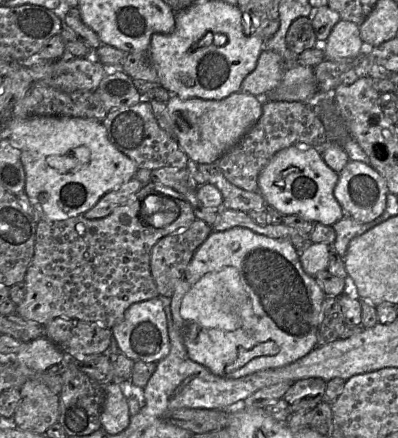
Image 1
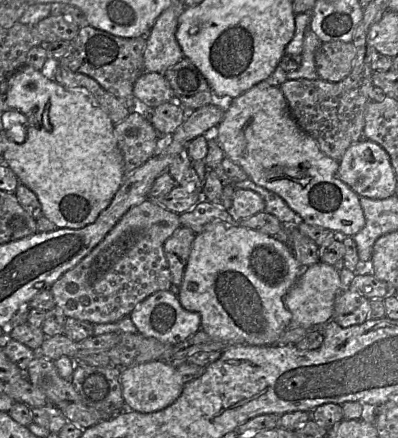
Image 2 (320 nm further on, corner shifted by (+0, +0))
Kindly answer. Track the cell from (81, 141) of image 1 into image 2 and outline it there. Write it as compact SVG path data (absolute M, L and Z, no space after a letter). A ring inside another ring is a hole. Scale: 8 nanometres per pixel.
M24 65L11 73L7 82L7 111L2 116L2 124L6 128L3 132L4 164L15 173L20 183L36 194L42 214L57 228L79 229L92 224L110 205L125 179L124 161L115 136L115 124L88 93L72 92L31 66ZM45 108L48 109L49 128L42 125ZM13 125L26 127L26 138L22 142L14 142L6 135Z

